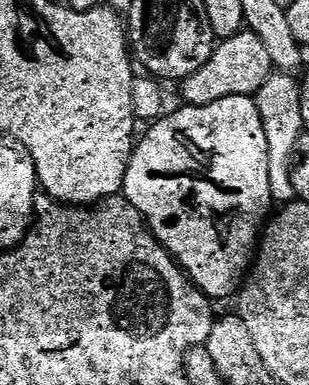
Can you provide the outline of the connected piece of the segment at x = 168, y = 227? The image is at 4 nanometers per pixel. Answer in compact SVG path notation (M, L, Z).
M227 96L223 100L215 100L215 104L203 104L202 106L182 105L181 110L166 113L148 127L145 135L140 135L139 141L134 145L133 155L127 168L125 188L123 196L141 213L149 231L157 237L158 242L164 246L165 251L177 261L178 266L189 275L197 287L211 300L217 298L232 299L240 291L255 257L255 251L259 245L259 239L263 233L263 227L270 217L274 201L271 194L271 176L268 175L268 144L267 135L264 132L263 120L260 119L257 99L253 96Z

